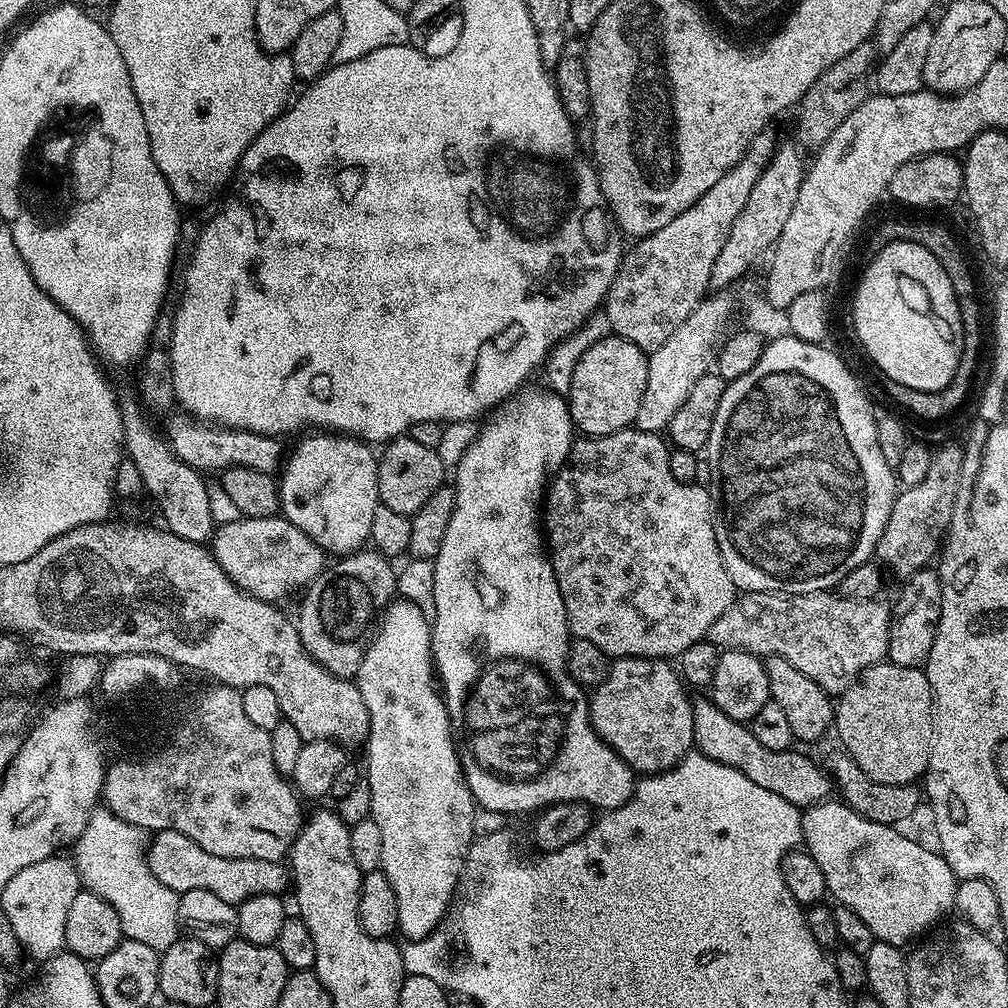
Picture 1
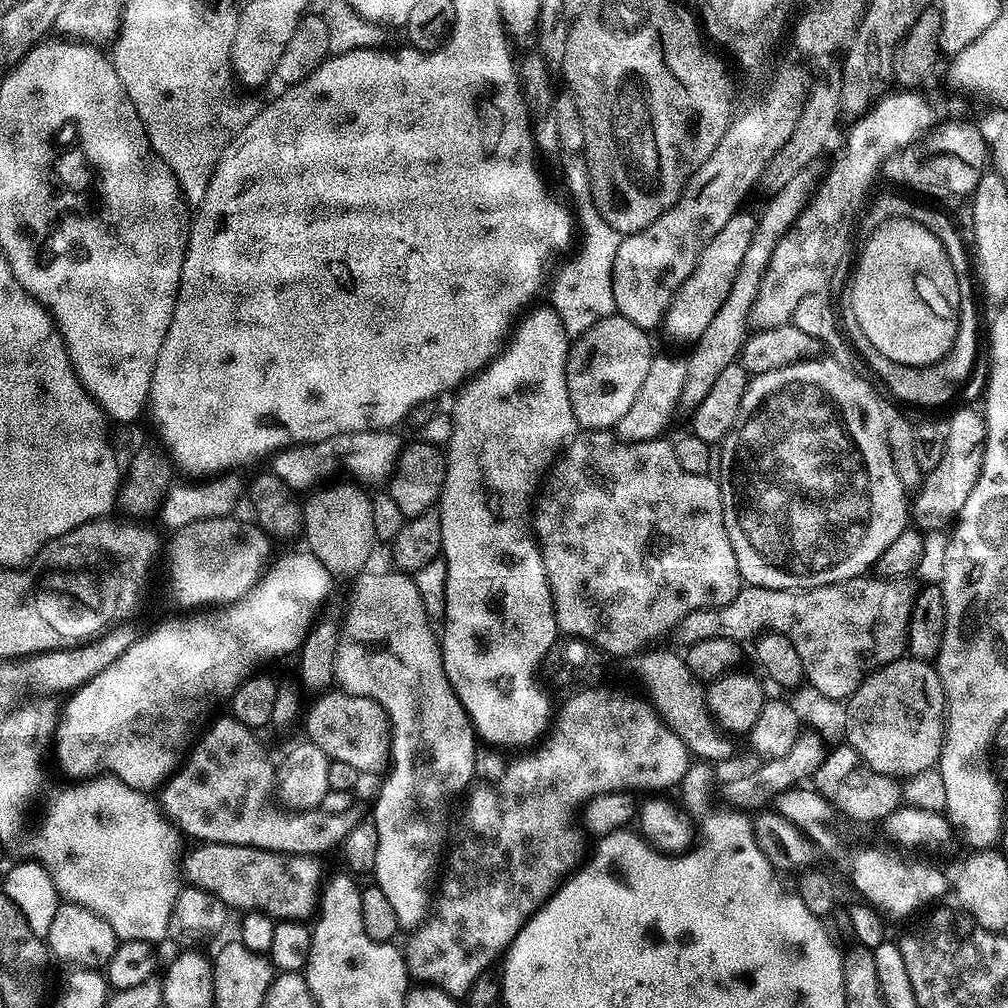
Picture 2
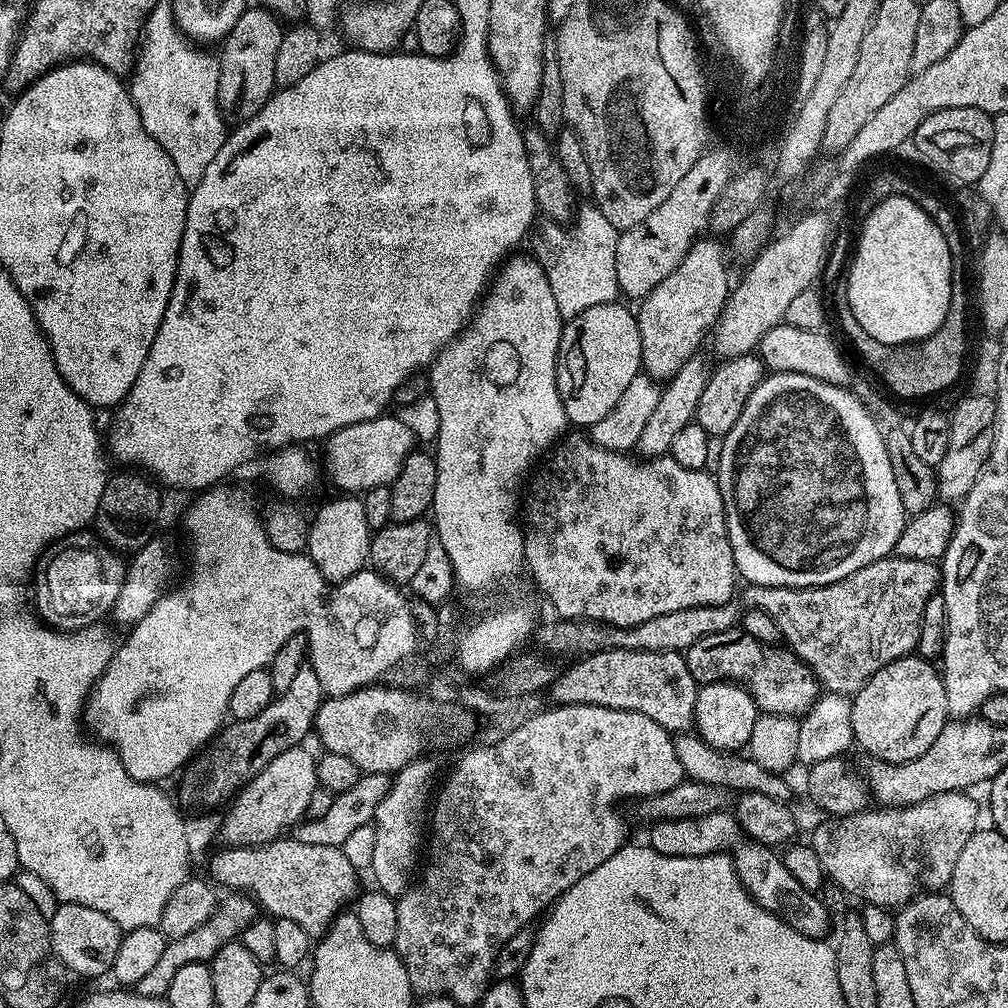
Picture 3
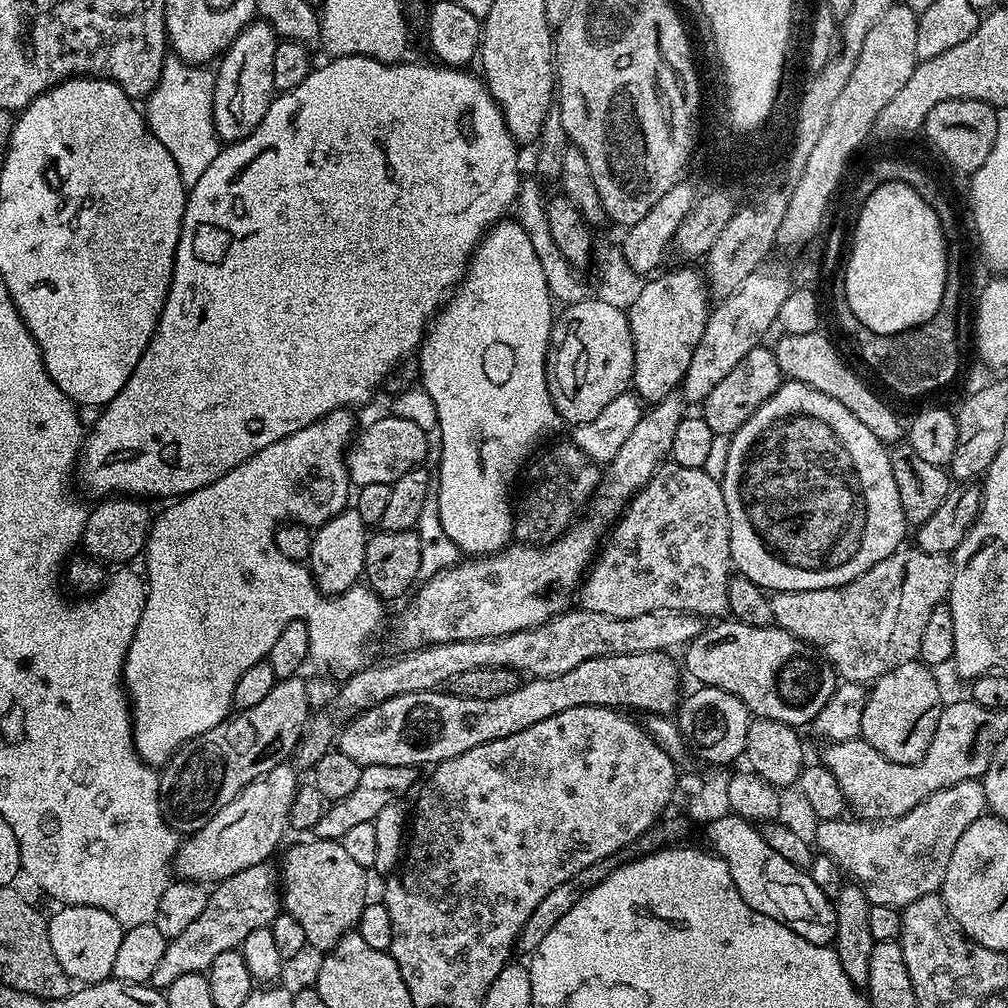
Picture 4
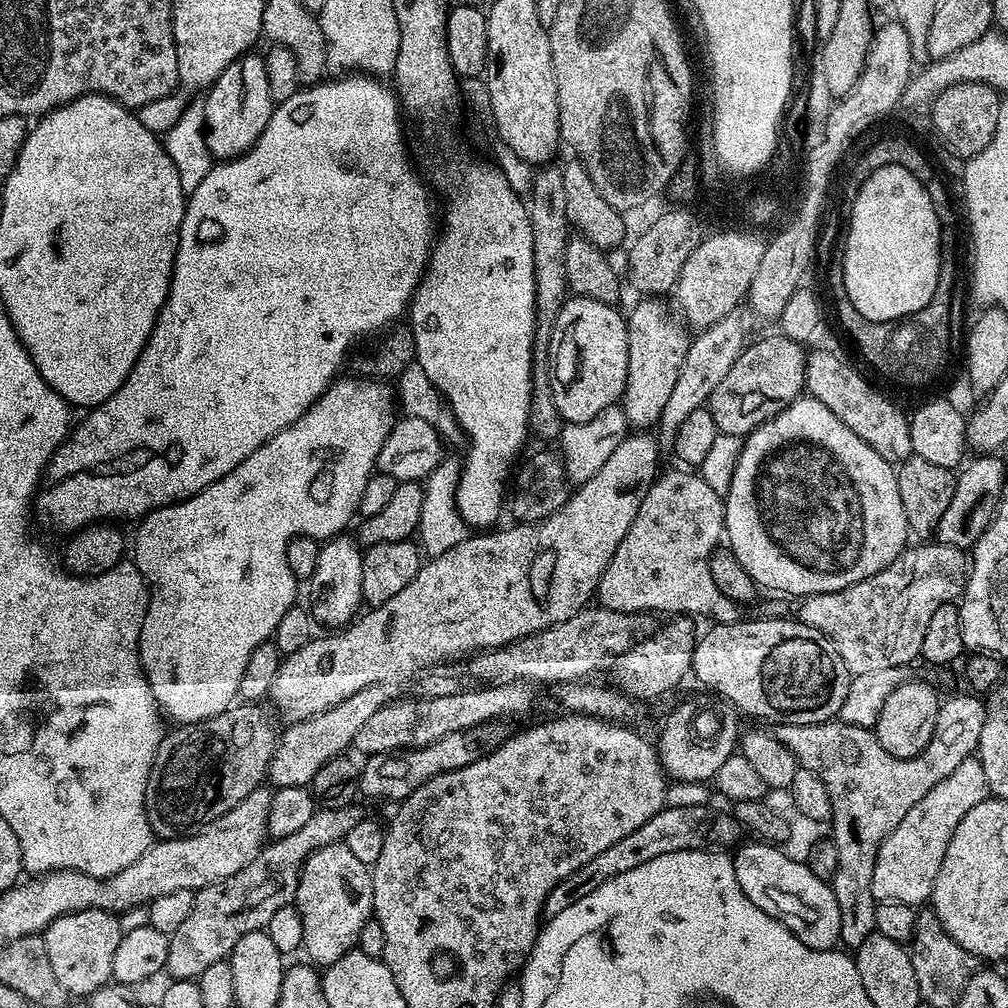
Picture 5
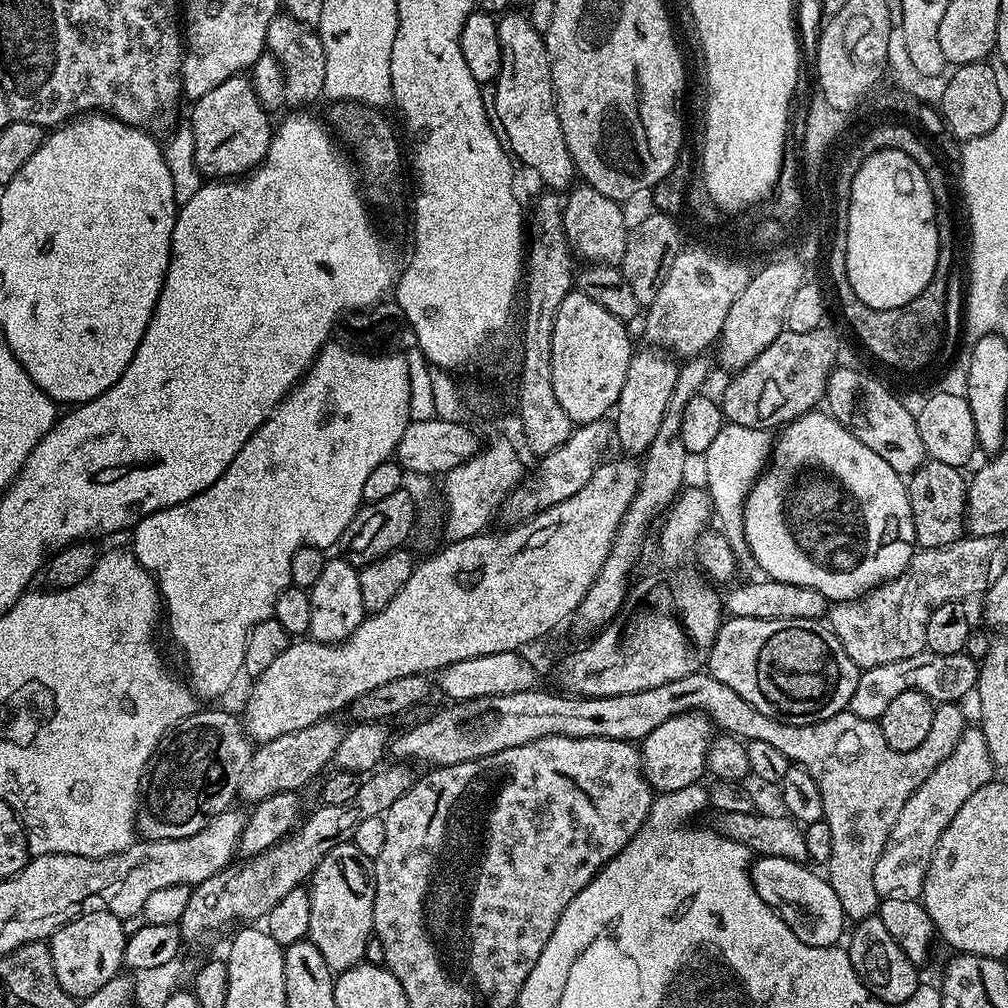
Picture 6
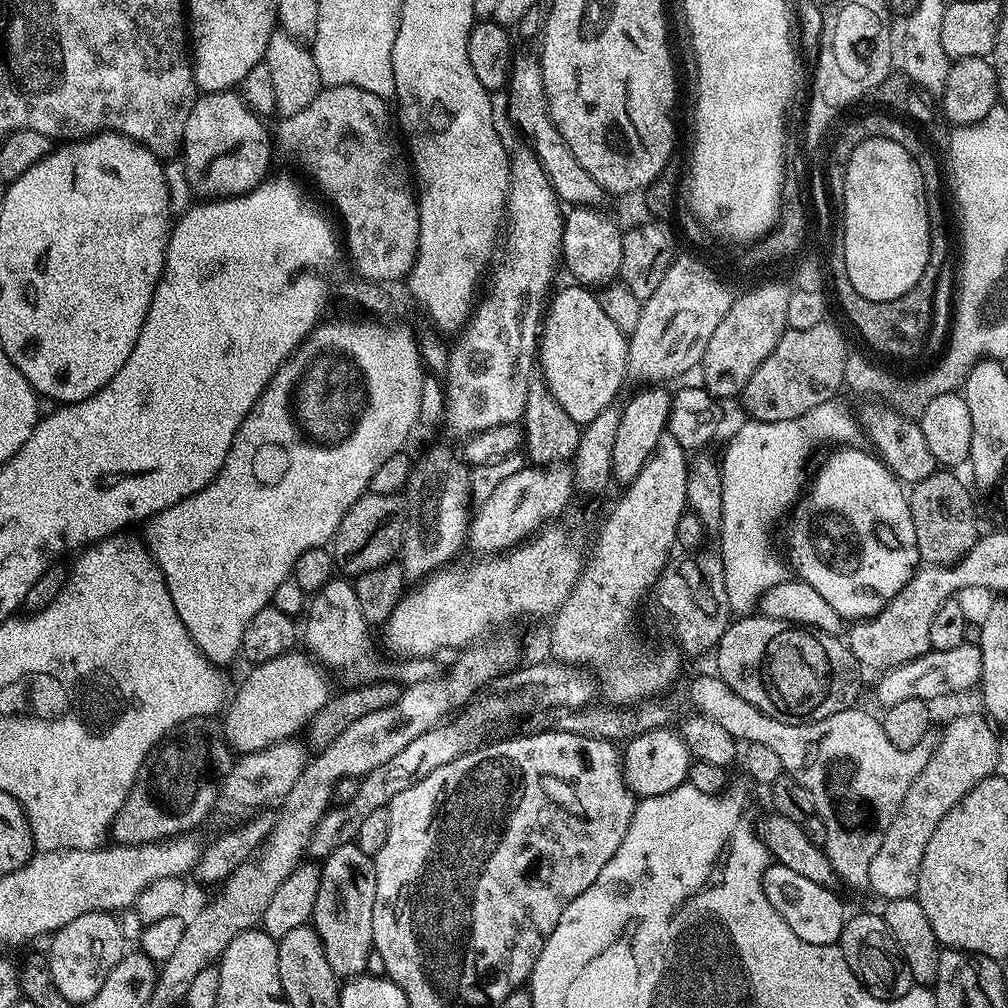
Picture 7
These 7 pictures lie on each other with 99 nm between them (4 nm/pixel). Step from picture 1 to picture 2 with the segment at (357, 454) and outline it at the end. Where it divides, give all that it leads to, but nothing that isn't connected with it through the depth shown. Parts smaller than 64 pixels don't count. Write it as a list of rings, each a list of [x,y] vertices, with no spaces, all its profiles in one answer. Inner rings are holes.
[[[347,483],[317,487],[307,493],[308,501],[302,504],[302,536],[308,539],[307,551],[326,566],[328,573],[340,576],[359,573],[376,540],[369,493],[364,493],[367,491],[359,483]]]

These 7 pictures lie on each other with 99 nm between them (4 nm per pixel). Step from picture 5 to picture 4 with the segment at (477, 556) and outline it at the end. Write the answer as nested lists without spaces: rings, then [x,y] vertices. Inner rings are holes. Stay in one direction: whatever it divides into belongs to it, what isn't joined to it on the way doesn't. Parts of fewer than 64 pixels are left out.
[[[673,394],[651,405],[641,415],[638,426],[634,426],[634,431],[626,438],[622,450],[618,450],[618,454],[614,454],[614,458],[607,465],[599,486],[592,493],[586,515],[569,524],[563,536],[557,536],[547,546],[537,546],[532,542],[512,542],[499,552],[461,559],[452,567],[442,569],[430,579],[423,581],[415,589],[411,597],[413,600],[405,606],[404,613],[396,620],[396,644],[401,648],[399,651],[405,654],[430,647],[432,644],[509,636],[511,632],[536,628],[548,620],[553,620],[560,613],[569,611],[606,533],[620,519],[632,497],[648,485],[652,475],[671,457],[674,434],[677,433],[678,424],[686,417],[684,407],[686,401],[683,395]]]

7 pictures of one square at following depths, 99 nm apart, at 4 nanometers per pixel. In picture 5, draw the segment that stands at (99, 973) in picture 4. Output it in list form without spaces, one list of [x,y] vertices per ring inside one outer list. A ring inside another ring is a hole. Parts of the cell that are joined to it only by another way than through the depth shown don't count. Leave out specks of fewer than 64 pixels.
[[[101,908],[71,912],[56,919],[42,935],[46,942],[46,954],[50,954],[50,966],[54,966],[58,982],[62,982],[73,997],[91,997],[92,993],[112,980],[114,954],[118,951],[122,935],[120,921],[113,913],[104,912]]]

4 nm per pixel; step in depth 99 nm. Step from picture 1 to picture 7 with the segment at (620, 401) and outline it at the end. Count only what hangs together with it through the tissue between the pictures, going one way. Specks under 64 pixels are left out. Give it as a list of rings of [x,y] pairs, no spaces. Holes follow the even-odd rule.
[[[571,287],[557,291],[543,313],[538,333],[538,368],[558,406],[583,426],[617,403],[616,395],[628,371],[628,336],[606,318],[589,289]]]

